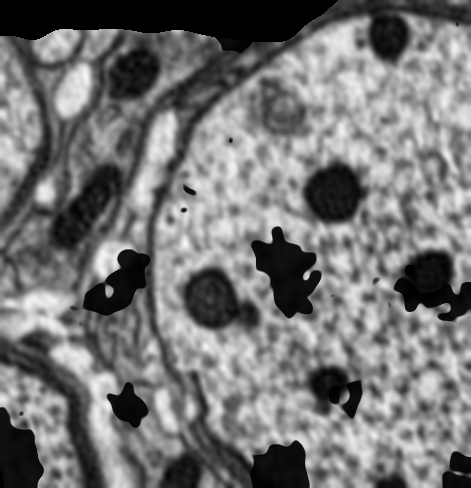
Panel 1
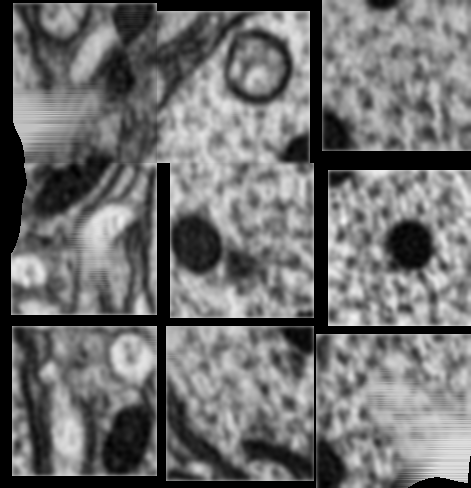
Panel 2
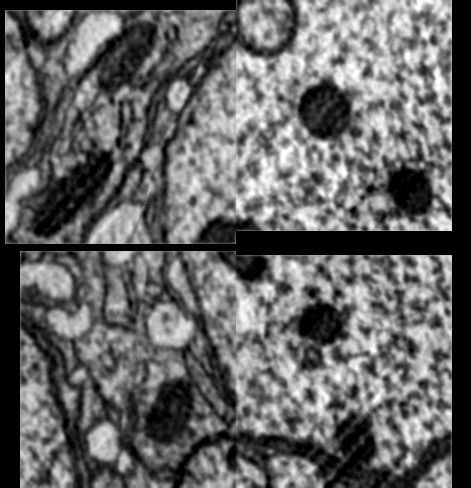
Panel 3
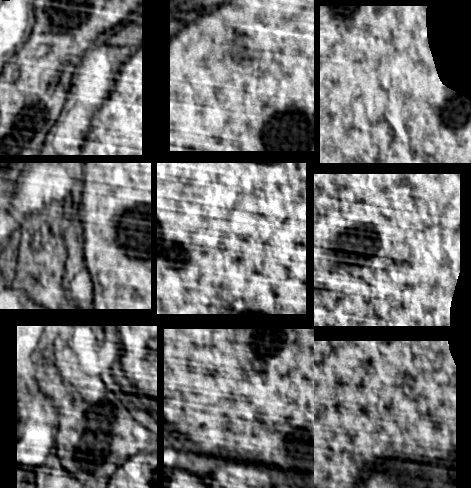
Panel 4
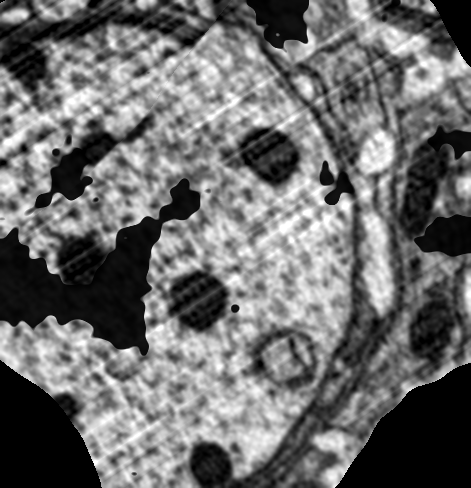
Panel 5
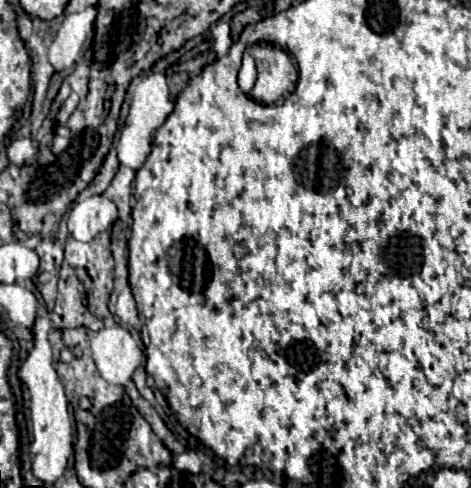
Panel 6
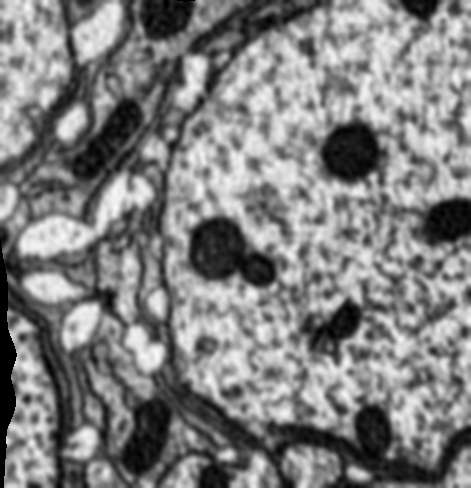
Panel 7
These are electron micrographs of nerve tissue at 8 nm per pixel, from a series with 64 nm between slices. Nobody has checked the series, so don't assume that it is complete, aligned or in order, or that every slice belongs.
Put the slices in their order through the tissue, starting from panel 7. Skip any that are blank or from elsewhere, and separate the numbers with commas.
7, 4, 1, 5, 6, 2, 3

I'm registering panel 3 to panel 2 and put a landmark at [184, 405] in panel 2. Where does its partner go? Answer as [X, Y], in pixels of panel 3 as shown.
[228, 366]

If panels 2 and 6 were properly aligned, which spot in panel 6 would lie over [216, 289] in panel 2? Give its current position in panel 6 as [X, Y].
[209, 314]

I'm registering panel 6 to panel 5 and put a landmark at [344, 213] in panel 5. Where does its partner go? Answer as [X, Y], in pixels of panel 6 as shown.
[148, 176]

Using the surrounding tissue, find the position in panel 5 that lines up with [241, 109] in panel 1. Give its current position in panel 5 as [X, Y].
[318, 342]

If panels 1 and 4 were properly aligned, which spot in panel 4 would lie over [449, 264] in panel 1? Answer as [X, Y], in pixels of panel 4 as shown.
[377, 236]

